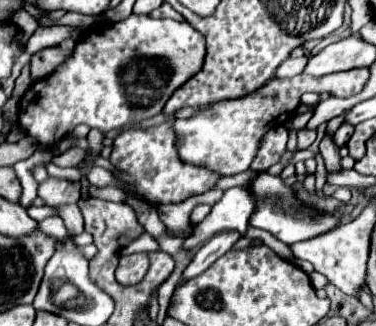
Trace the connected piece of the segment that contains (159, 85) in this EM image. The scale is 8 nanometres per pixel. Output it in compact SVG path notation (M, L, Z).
M136 16L110 24L100 32L90 32L80 38L72 56L46 80L32 84L32 88L22 96L18 124L28 132L38 144L56 148L58 142L68 136L78 124L88 124L100 132L122 128L128 124L142 122L162 112L164 104L176 88L180 88L188 78L192 78L200 64L204 62L204 36L192 28L188 22L176 20L154 20L148 16Z

